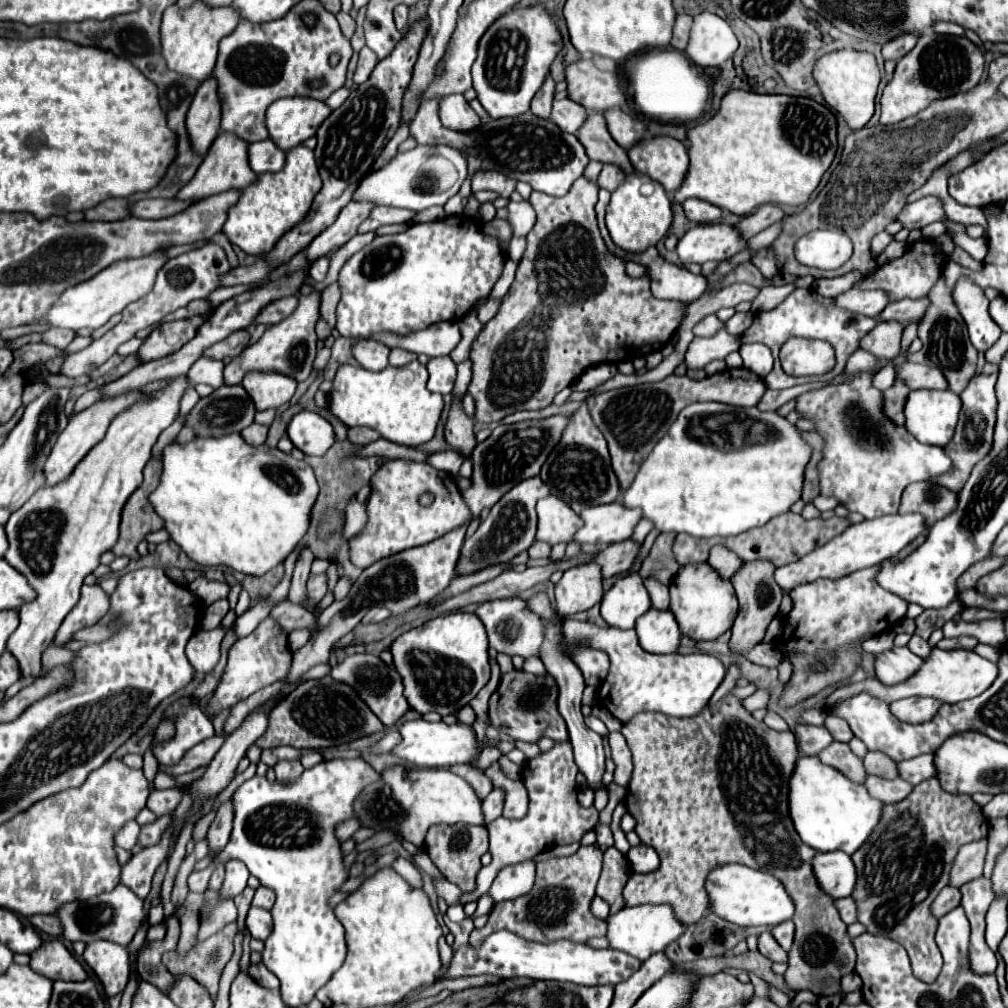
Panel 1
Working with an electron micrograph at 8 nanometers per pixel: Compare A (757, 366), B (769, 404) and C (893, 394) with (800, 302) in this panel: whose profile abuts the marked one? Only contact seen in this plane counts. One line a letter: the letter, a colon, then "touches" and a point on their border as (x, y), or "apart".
A: touches (768, 349)
B: touches (779, 389)
C: apart

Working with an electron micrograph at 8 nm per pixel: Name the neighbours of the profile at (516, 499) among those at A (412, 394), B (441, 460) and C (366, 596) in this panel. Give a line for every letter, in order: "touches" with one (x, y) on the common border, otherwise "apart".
A: apart
B: apart
C: touches (459, 555)

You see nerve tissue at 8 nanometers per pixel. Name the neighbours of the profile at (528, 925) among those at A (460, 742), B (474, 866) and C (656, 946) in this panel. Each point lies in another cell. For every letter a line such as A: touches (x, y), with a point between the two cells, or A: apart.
A: apart
B: apart
C: touches (606, 927)

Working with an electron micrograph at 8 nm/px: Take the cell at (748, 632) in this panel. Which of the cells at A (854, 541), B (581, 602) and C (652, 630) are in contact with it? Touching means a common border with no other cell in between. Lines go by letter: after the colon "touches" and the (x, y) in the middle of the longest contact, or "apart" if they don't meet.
A: touches (775, 580)
B: apart
C: apart

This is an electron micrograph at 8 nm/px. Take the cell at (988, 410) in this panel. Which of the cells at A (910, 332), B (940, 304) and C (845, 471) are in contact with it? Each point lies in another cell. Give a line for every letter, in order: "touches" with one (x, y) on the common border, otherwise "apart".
A: apart
B: touches (967, 383)
C: touches (948, 470)

